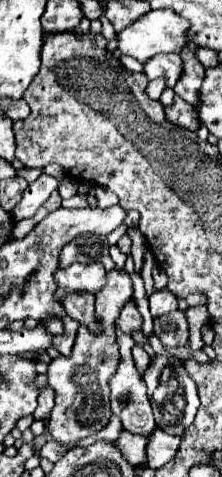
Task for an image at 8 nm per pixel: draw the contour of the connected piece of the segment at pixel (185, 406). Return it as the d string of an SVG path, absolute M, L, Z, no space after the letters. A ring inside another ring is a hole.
M156 355L152 361L150 361L150 367L146 369L144 373L144 383L148 387L148 397L150 397L150 403L152 403L152 409L154 409L154 419L156 419L156 427L160 427L162 431L170 433L170 435L184 435L186 427L190 427L190 423L194 421L194 415L198 411L198 395L196 395L196 385L194 381L186 375L186 369L180 361L174 361L174 359L168 359L164 355ZM158 387L166 387L166 397L162 401L154 401L154 391Z

